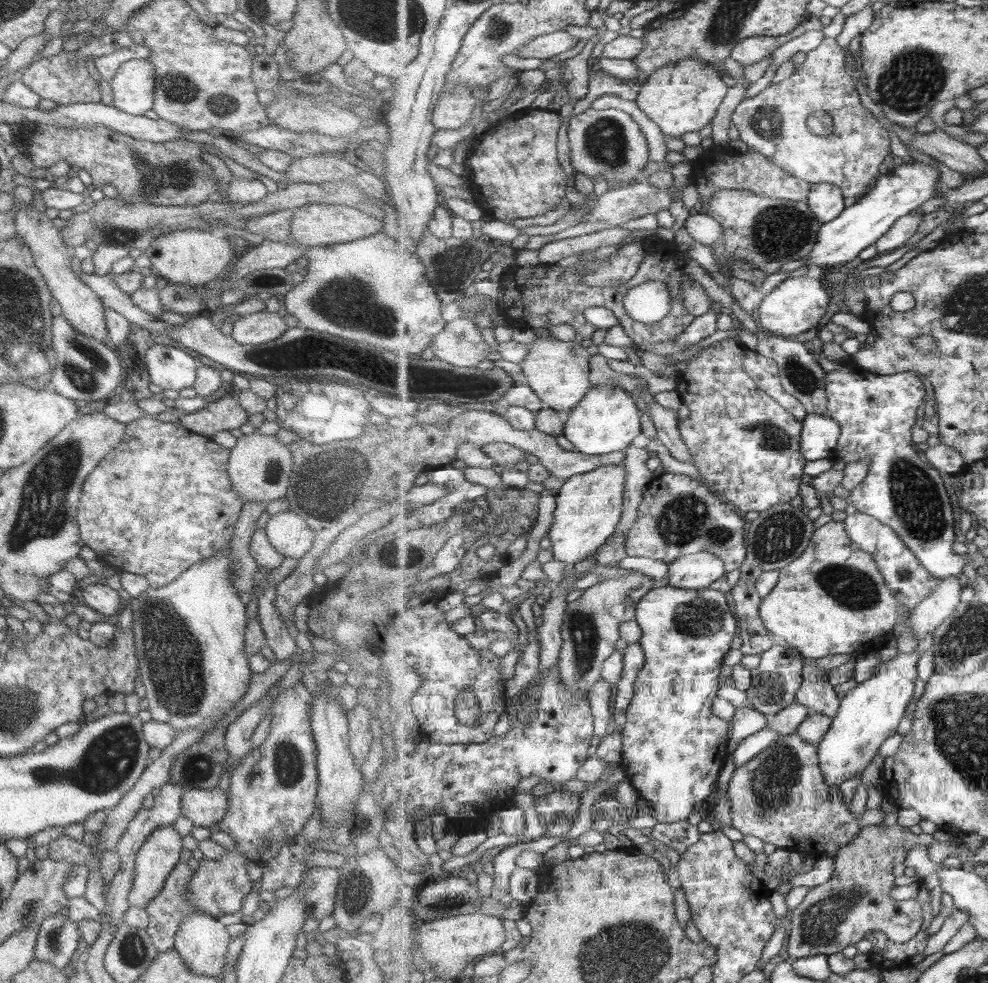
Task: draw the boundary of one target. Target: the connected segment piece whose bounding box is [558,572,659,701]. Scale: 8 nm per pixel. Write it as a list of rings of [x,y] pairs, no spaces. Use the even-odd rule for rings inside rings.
[[[633,572],[587,588],[578,599],[568,603],[558,672],[570,692],[582,692],[584,696],[589,696],[590,701],[592,687],[603,679],[603,665],[617,651],[617,640],[622,639],[622,622],[636,620],[639,602],[657,586],[659,584],[649,576]]]

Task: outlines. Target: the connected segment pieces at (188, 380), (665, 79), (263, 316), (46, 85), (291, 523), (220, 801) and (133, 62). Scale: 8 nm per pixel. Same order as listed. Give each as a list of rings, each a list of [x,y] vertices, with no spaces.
[[[151,346],[145,352],[145,366],[151,384],[167,390],[189,388],[195,380],[197,359],[179,346]]]
[[[693,58],[667,65],[655,72],[641,87],[641,94],[635,102],[662,128],[665,135],[684,140],[683,136],[689,132],[699,132],[707,124],[712,124],[729,91],[730,87],[723,81],[719,69]]]
[[[253,312],[232,318],[232,334],[230,337],[239,344],[253,345],[269,342],[281,336],[287,329],[282,312]]]
[[[59,52],[56,56],[40,58],[24,68],[20,82],[29,88],[39,99],[51,100],[57,106],[75,103],[100,103],[99,88],[92,76],[88,74],[87,63],[77,59],[75,52]]]
[[[286,511],[270,516],[265,522],[265,538],[284,560],[301,559],[314,540],[313,531],[295,513]]]
[[[213,789],[185,790],[180,797],[180,815],[199,828],[213,828],[222,819],[227,794]]]
[[[131,58],[123,62],[108,84],[112,92],[111,107],[133,116],[141,116],[145,110],[152,107],[153,68],[147,60]]]

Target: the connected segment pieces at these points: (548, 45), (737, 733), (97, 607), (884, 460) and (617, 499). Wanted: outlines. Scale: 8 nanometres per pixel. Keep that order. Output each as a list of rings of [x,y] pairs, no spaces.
[[[565,31],[535,37],[525,47],[519,49],[519,55],[517,57],[549,60],[575,47],[577,44],[575,38],[573,34]]]
[[[744,706],[738,707],[730,723],[732,727],[729,749],[732,754],[748,736],[766,728],[770,723],[770,717],[755,710],[752,706]]]
[[[92,584],[77,589],[78,596],[83,604],[103,617],[113,616],[122,608],[117,591],[107,585]]]
[[[855,359],[840,368],[840,372],[826,373],[826,391],[830,416],[842,425],[842,435],[838,448],[833,454],[834,460],[849,463],[862,458],[870,458],[871,466],[865,482],[857,490],[853,490],[850,500],[856,511],[877,518],[882,524],[893,528],[903,543],[915,552],[917,559],[931,575],[943,580],[951,577],[963,577],[963,570],[969,561],[967,555],[955,554],[955,512],[951,506],[949,492],[941,477],[941,471],[923,457],[923,453],[915,450],[913,442],[913,426],[919,423],[925,398],[925,384],[915,375],[907,371],[894,375],[876,375],[859,366]]]
[[[609,465],[571,477],[564,482],[556,497],[554,520],[548,531],[553,560],[575,565],[593,558],[598,550],[618,532],[626,500],[627,469]]]

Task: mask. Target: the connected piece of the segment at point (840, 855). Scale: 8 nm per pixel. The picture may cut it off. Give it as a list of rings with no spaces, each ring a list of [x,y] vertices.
[[[898,822],[890,827],[866,826],[851,844],[839,850],[834,858],[836,871],[829,882],[809,891],[805,900],[788,914],[791,920],[784,954],[795,959],[843,952],[847,946],[861,942],[870,932],[881,931],[896,943],[909,942],[925,927],[922,904],[916,898],[900,901],[894,898],[893,868],[904,864],[916,844],[931,844],[933,834],[913,834]]]

